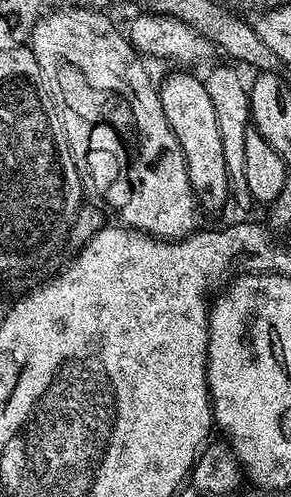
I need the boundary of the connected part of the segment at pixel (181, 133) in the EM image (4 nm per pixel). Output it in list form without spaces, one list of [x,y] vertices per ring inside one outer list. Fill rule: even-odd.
[[[175,72],[164,80],[163,86],[158,87],[159,99],[163,105],[165,116],[171,125],[171,131],[177,136],[177,140],[183,149],[184,162],[187,165],[188,176],[193,176],[203,186],[213,186],[211,200],[215,200],[215,212],[222,211],[228,205],[231,185],[225,168],[225,148],[221,148],[221,132],[217,128],[217,116],[213,112],[213,100],[209,100],[209,92],[202,77],[194,78],[191,72]]]

